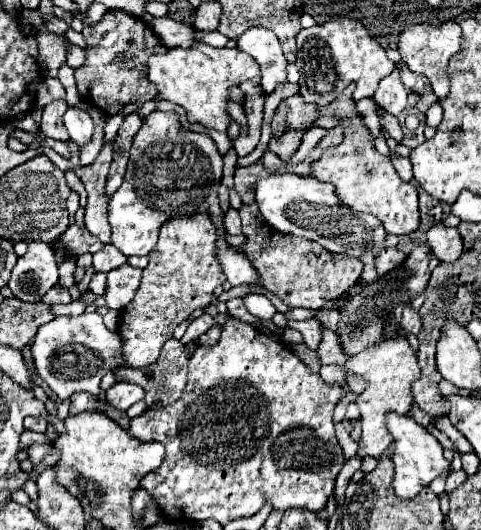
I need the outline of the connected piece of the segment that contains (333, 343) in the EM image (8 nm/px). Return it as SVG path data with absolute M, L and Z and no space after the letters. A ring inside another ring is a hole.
M323 327L323 341L321 341L317 353L319 353L323 365L337 365L341 369L345 369L345 363L349 359L349 355L341 347L337 335L327 327Z

